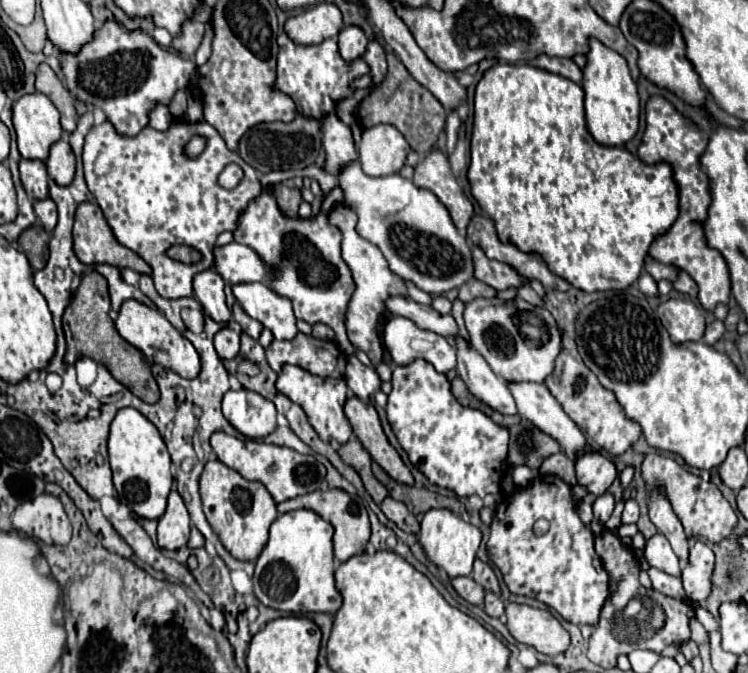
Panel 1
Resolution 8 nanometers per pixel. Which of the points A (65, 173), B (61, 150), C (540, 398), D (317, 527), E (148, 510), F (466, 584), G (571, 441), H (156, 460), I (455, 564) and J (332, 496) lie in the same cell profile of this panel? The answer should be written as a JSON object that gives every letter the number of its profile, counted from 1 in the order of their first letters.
{"A":1,"B":1,"C":2,"D":3,"E":4,"F":5,"G":2,"H":4,"I":6,"J":7}

